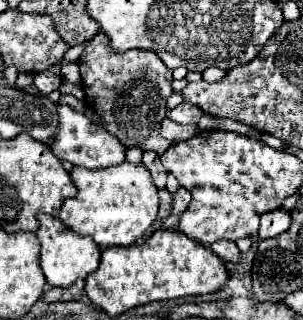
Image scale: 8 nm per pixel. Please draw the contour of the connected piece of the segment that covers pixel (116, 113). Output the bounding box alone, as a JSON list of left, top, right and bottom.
[79,32,173,154]

